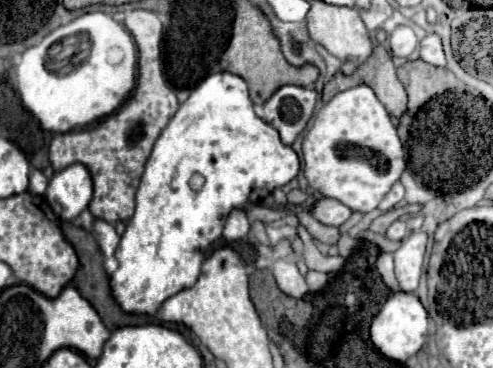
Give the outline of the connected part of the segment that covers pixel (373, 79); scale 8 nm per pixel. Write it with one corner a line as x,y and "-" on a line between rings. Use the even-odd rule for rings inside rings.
382,45
374,47
368,61
364,61
352,75
336,73
326,83
322,97
324,101
328,101
330,97
334,97
334,93
342,89
350,89
350,85
360,85
362,81
366,81
374,89
376,97
382,101
382,105
392,117
402,117
406,113
408,99
404,85
398,81
392,57

